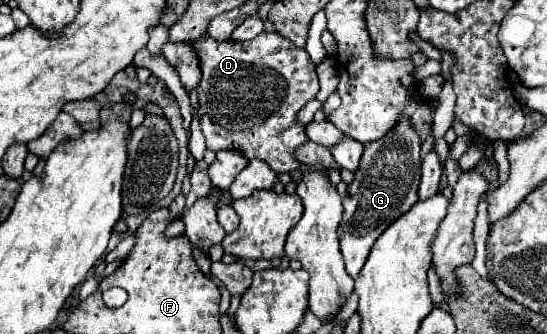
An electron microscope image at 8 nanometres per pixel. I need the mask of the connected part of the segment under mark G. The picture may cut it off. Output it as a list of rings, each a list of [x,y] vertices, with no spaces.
[[[407,116],[383,136],[383,140],[373,140],[365,146],[359,170],[353,182],[347,186],[347,196],[343,198],[343,220],[339,224],[341,252],[345,258],[345,268],[351,278],[361,272],[369,250],[377,236],[385,232],[399,216],[403,216],[419,198],[417,188],[421,180],[421,136],[411,128]]]

